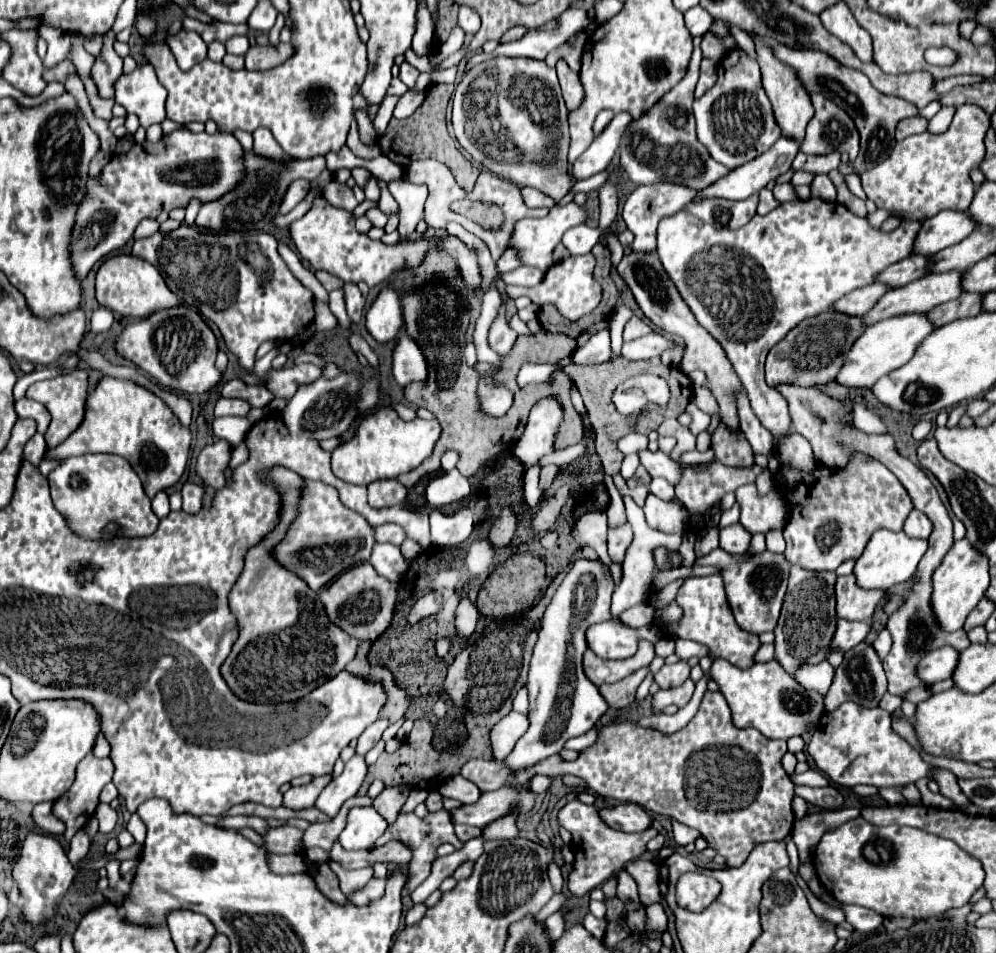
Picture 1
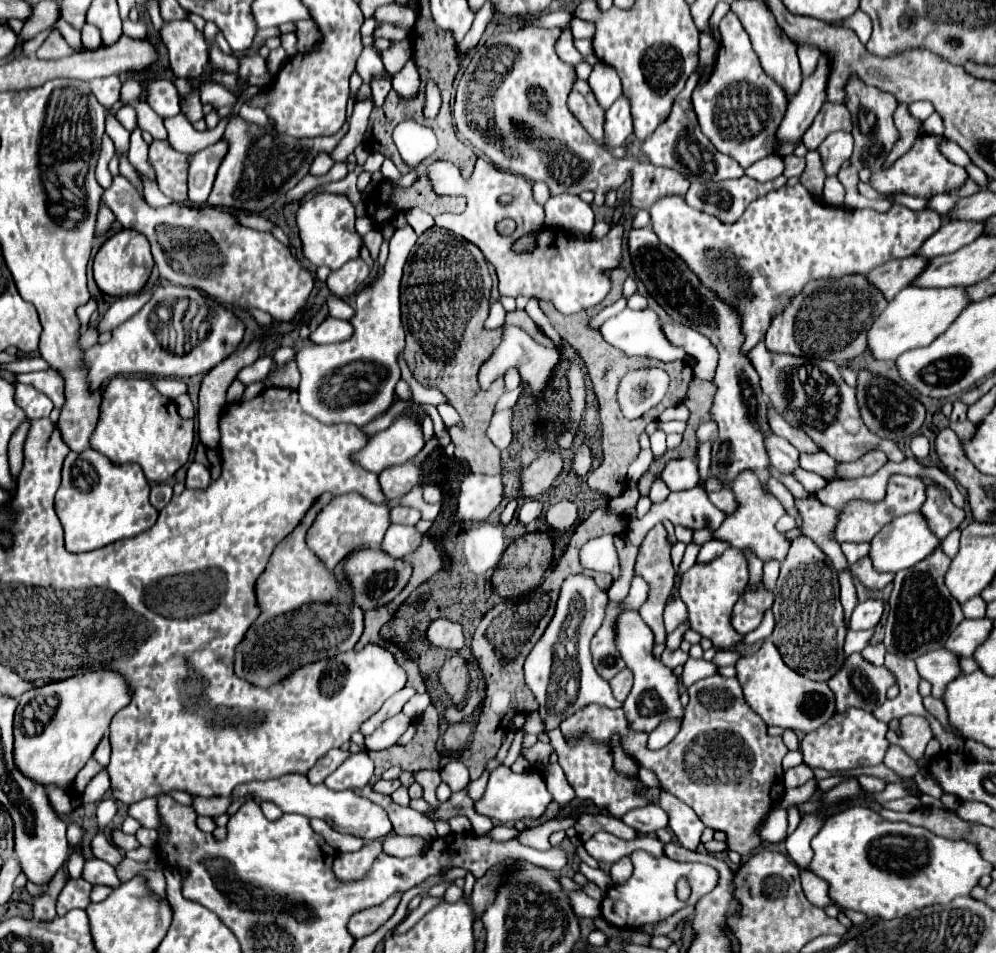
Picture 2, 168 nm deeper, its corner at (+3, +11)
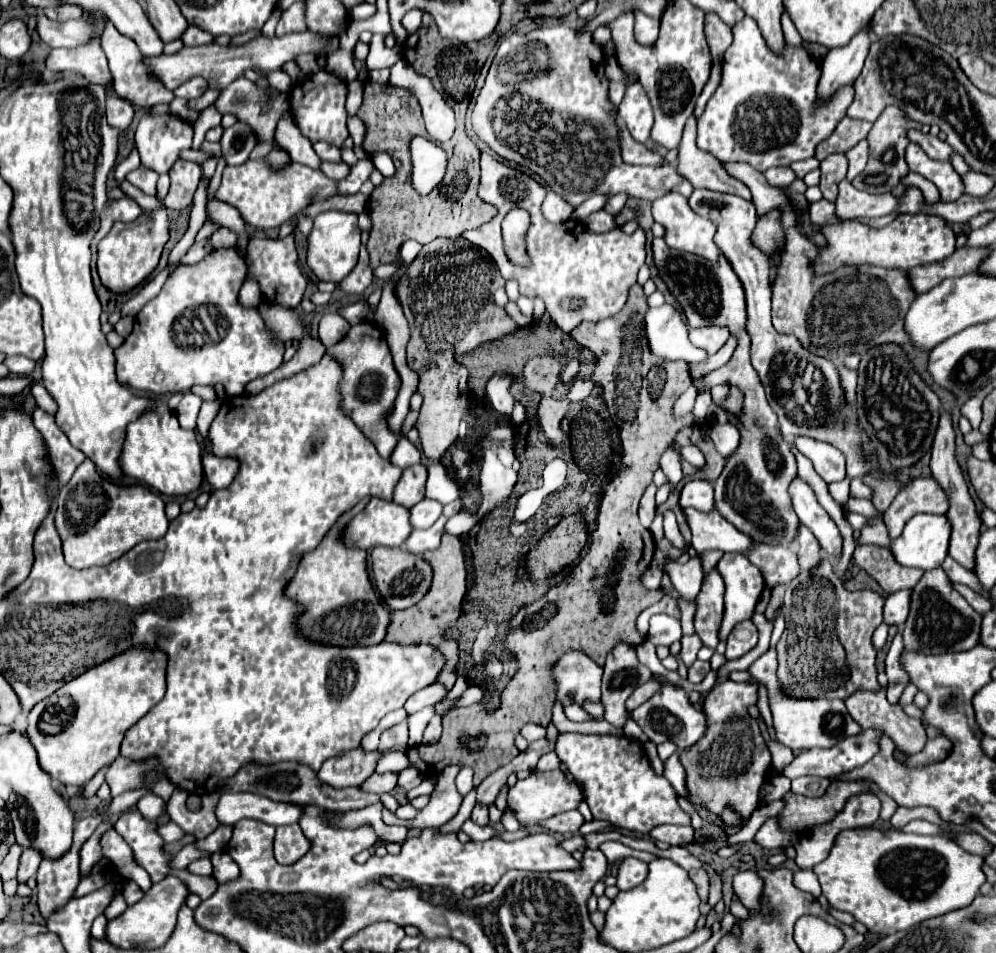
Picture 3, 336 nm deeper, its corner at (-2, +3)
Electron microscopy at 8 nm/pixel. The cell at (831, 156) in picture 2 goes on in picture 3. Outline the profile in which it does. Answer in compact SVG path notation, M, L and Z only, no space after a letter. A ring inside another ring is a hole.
M859 142L849 154L845 154L847 160L849 160L849 172L847 172L847 180L851 182L857 174L861 174L867 166L867 160L869 160L869 146L867 142Z

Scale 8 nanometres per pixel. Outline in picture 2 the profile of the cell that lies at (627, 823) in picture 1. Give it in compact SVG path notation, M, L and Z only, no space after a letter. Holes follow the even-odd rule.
M656 804L634 808L634 810L626 812L620 820L624 824L636 828L638 832L656 832L656 830L668 826L668 814Z

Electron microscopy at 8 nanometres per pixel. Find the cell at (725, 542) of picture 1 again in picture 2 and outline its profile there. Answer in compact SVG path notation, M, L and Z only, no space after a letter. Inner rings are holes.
M710 540L710 542L706 542L702 546L702 550L698 554L698 562L708 562L708 560L720 556L726 548L730 548L728 542L724 542L724 540Z

